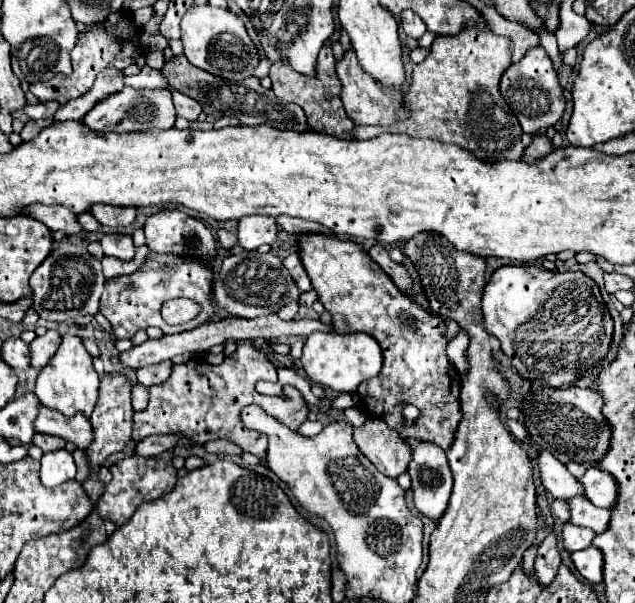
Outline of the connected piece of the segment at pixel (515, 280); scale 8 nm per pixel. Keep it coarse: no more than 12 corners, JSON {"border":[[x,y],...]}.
{"border":[[501,266],[485,330],[527,380],[571,384],[613,320],[583,272]]}

